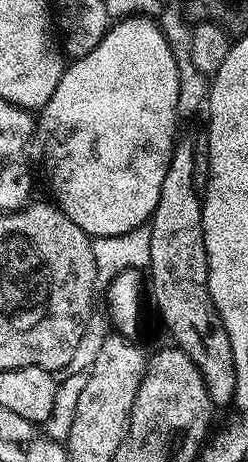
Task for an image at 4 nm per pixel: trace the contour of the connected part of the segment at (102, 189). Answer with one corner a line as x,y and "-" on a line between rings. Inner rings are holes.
125,17
122,21
114,20
110,24
109,30
103,35
99,47
95,47
95,51
66,64
65,76
59,79
59,87
55,87
55,95
51,95
49,102
39,110
39,141
41,137
42,143
45,144
45,169
49,172
49,185
57,196
55,204
58,209
63,210
67,219
71,219
75,227
82,229
90,239
121,236
132,229
141,227
147,215
155,211
154,204
159,203
159,189
163,187
162,180
167,175
171,143
179,136
179,130
177,130
178,79
179,71
176,69
175,57
169,51
168,41
158,22
153,19
144,21
141,17
131,19

